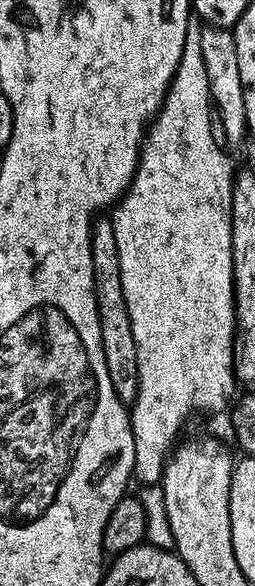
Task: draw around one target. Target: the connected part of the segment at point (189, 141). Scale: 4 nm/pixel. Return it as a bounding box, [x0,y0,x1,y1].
[111,17,238,485]

